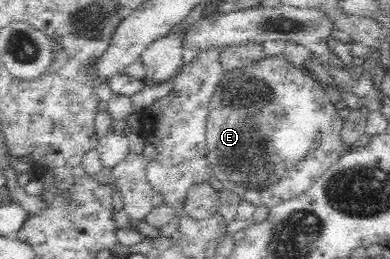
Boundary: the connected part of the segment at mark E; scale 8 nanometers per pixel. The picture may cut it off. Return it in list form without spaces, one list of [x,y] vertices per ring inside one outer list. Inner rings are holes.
[[[283,54],[266,56],[247,67],[226,72],[213,93],[206,122],[208,159],[223,187],[254,206],[270,208],[305,191],[337,163],[347,151],[340,139],[345,121],[334,107],[334,97],[326,95],[324,88],[325,85],[305,70],[305,66],[295,67],[284,59]]]

